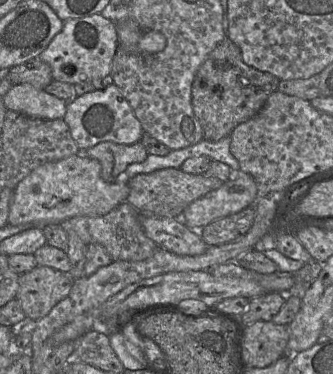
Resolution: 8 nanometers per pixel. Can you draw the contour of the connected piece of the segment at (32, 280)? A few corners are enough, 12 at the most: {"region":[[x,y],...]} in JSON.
{"region":[[37,265],[16,298],[39,320],[70,292],[70,274]]}

